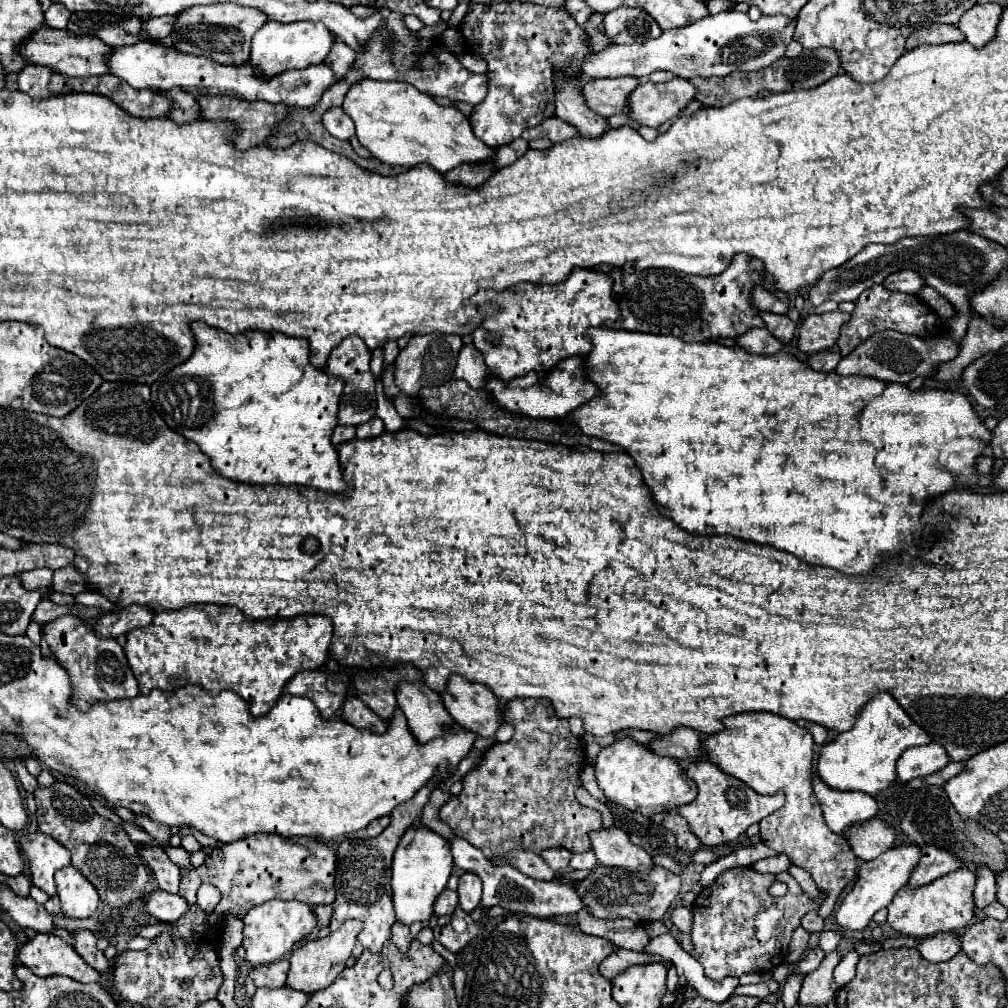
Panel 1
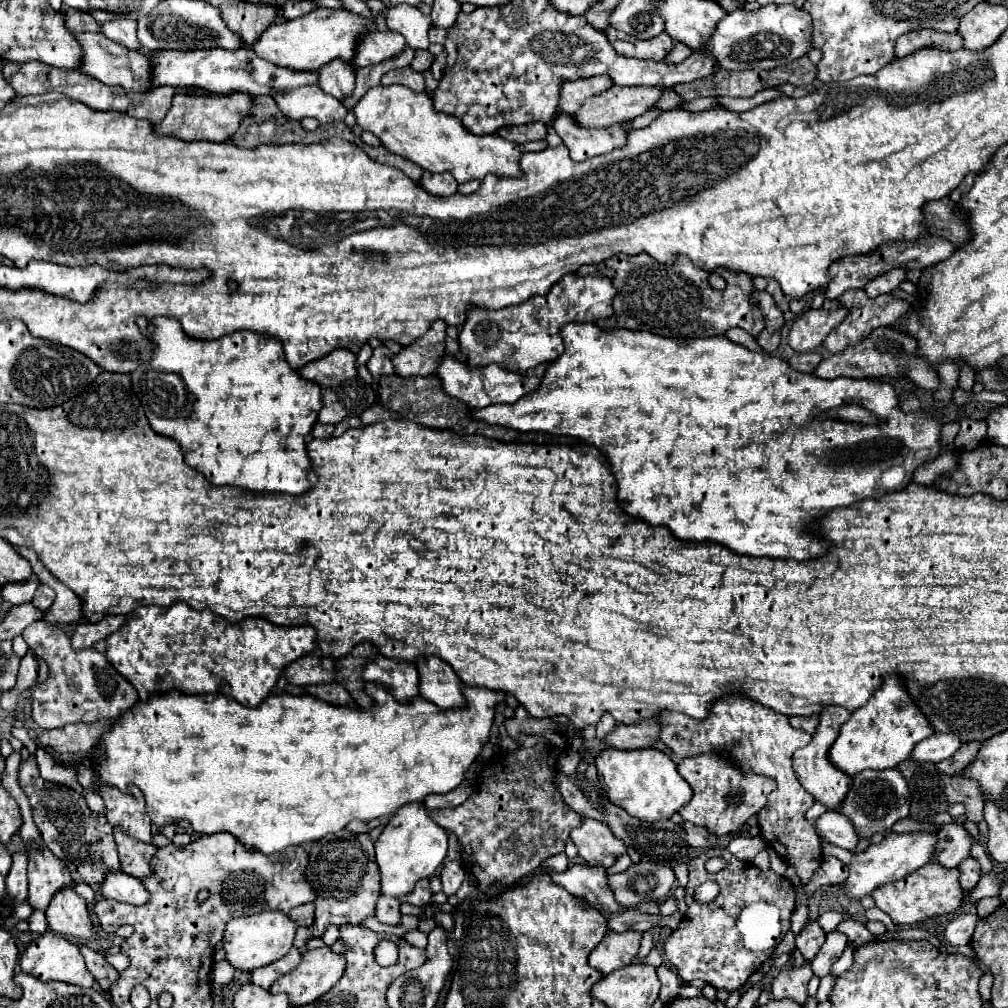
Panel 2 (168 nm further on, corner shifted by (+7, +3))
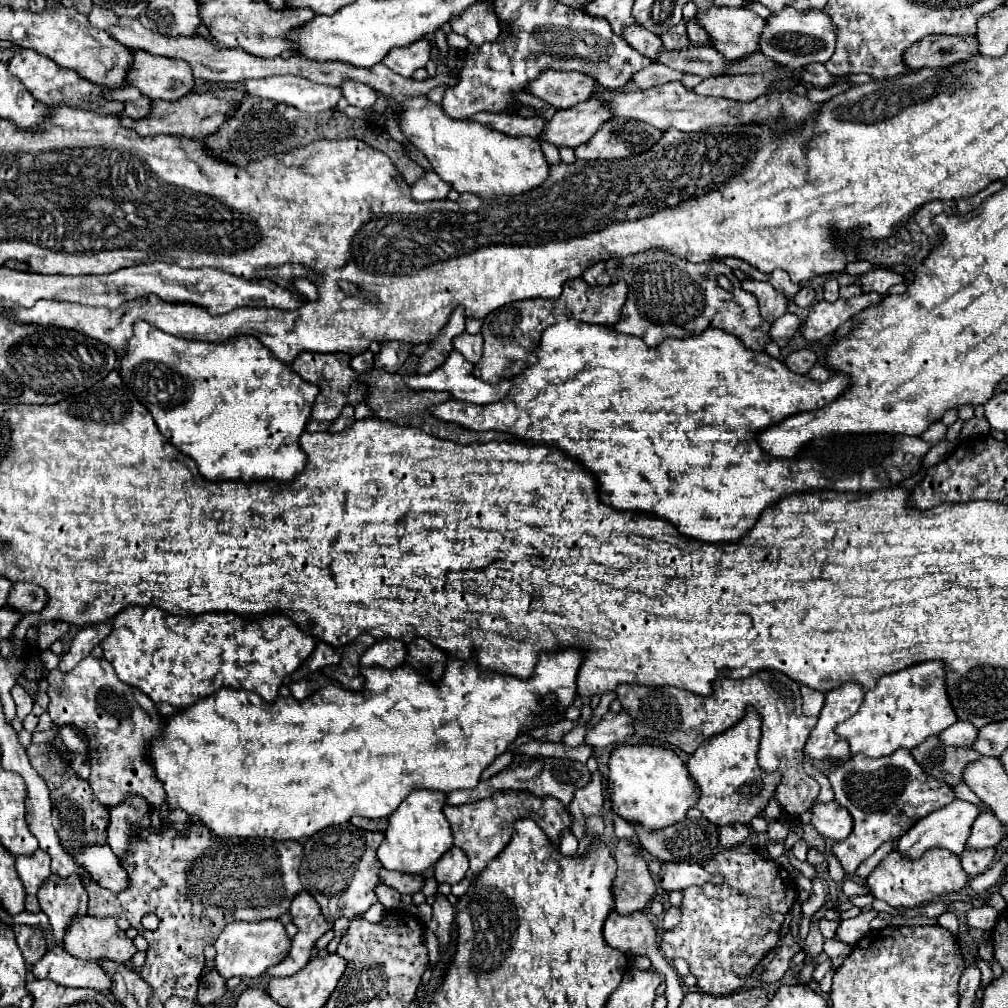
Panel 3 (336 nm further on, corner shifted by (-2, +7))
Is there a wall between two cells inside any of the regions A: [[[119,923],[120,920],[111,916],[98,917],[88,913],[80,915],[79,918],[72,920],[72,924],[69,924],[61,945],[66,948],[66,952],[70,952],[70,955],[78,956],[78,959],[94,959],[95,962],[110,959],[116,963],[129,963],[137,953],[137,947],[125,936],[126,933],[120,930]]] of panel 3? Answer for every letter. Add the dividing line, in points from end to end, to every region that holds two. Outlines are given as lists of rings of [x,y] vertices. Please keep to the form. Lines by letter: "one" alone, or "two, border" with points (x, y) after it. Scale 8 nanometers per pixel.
A: one

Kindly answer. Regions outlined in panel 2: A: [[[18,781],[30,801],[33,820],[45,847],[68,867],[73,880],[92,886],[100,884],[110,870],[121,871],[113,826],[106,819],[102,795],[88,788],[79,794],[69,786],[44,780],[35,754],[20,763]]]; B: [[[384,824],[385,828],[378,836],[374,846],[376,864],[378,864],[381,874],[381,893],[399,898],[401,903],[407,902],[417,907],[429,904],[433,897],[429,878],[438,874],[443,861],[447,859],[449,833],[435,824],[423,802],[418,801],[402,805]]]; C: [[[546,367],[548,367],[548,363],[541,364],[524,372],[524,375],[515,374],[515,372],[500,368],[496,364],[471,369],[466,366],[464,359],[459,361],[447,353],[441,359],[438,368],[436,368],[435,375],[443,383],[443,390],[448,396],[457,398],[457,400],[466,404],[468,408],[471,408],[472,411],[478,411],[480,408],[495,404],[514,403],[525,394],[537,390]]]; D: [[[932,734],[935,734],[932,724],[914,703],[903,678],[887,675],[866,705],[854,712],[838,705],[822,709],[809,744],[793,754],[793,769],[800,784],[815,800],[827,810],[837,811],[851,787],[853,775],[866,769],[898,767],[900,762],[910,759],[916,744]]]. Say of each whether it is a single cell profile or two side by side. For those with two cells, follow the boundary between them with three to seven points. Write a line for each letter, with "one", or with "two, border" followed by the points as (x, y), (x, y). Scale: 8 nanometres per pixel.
A: two, border (83, 794), (84, 801), (91, 809), (104, 813)
B: two, border (428, 879), (426, 877), (418, 879), (410, 890), (398, 897)
C: one
D: two, border (851, 713), (839, 727), (837, 736), (828, 752), (829, 759), (850, 777)

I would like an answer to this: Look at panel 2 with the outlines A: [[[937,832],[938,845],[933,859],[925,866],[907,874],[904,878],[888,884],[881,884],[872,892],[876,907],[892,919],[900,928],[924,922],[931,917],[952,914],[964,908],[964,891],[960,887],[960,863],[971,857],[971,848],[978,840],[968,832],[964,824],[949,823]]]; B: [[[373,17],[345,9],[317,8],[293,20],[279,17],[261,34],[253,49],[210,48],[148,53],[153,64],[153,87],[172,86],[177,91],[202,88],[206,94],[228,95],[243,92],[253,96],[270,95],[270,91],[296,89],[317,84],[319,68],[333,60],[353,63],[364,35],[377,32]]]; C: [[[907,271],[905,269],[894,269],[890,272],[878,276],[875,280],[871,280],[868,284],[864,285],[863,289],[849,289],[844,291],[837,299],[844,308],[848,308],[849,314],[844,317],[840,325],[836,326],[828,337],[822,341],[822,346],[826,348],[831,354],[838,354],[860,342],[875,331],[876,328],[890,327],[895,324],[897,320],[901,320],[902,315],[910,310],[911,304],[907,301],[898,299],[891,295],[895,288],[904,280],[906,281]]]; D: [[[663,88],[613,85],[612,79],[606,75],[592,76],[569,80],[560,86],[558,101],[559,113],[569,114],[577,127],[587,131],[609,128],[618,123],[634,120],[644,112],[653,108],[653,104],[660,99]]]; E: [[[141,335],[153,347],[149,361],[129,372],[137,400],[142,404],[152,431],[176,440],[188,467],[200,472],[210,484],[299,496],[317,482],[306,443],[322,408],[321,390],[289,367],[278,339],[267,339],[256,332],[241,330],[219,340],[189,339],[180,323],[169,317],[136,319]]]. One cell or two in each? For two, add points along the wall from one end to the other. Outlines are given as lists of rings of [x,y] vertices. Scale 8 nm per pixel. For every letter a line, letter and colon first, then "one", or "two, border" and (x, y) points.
A: two, border (933, 860), (937, 860), (945, 867), (956, 868)
B: two, border (252, 51), (276, 66), (286, 67), (290, 70), (316, 72)
C: two, border (863, 289), (867, 295), (873, 298), (884, 293), (890, 294)
D: two, border (612, 84), (603, 91), (590, 96), (579, 108), (569, 115)
E: one

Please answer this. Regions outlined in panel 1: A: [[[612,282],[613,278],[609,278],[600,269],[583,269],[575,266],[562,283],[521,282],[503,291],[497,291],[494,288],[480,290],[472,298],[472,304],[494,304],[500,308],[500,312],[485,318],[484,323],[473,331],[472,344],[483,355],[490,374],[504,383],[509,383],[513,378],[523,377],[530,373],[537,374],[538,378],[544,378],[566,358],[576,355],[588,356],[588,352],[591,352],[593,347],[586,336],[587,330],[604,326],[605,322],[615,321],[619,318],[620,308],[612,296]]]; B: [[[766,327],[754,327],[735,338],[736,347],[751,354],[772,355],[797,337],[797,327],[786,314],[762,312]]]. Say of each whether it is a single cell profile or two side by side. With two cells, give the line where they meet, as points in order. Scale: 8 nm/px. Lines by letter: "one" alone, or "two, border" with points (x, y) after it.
A: one
B: two, border (766, 327), (774, 337), (783, 346)

